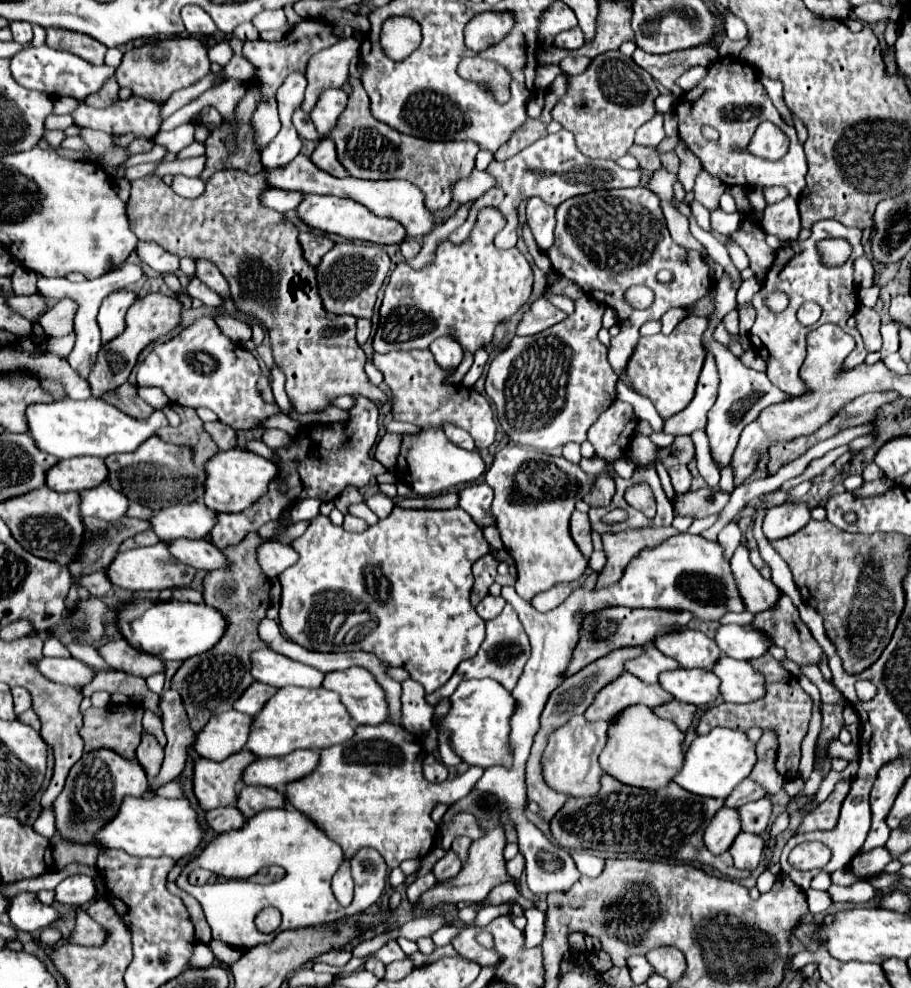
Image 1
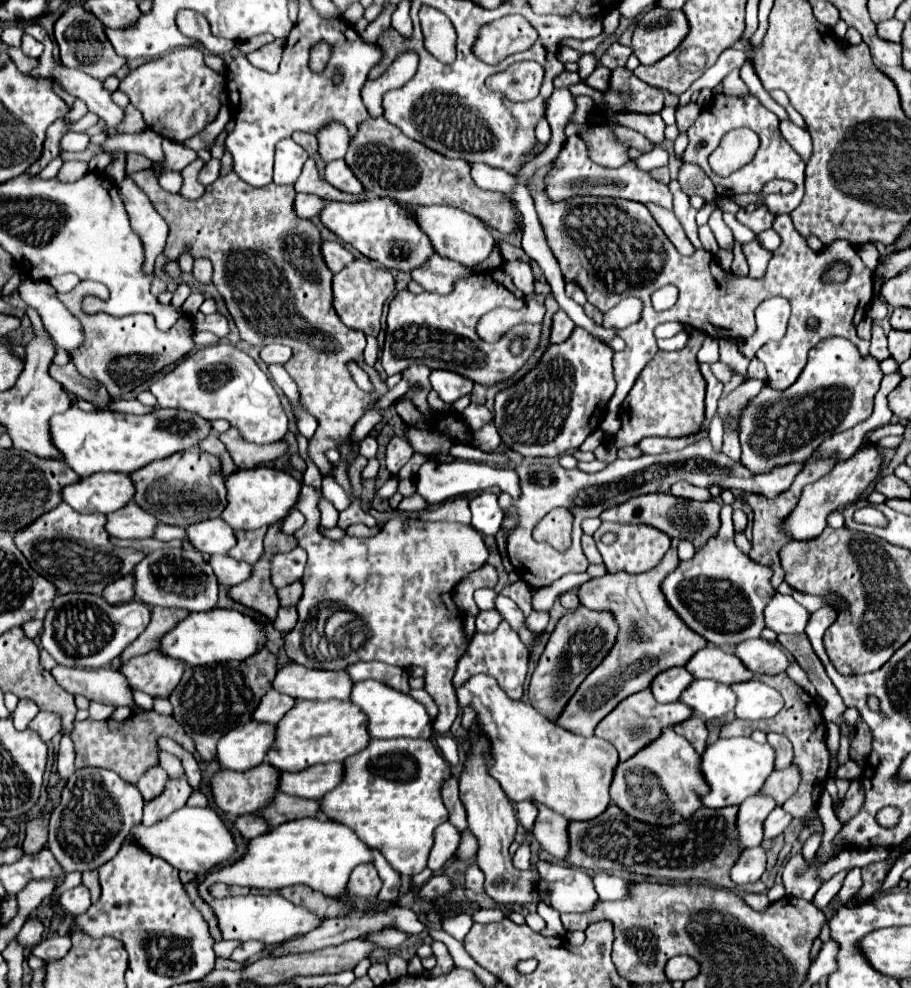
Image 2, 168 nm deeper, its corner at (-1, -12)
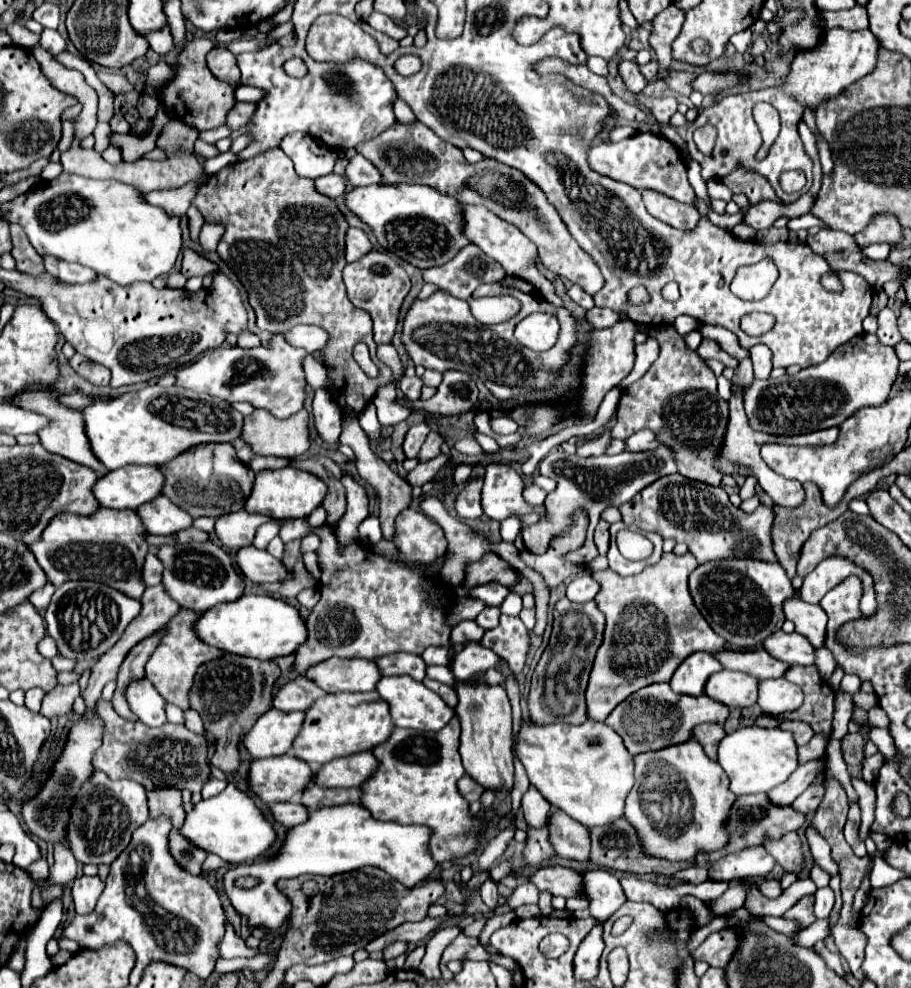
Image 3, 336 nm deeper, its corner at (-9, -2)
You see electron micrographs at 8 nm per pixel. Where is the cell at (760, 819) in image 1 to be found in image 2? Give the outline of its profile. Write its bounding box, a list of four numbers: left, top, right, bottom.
[764,807,794,839]

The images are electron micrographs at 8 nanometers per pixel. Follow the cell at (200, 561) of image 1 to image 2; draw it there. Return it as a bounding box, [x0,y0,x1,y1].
[210,555,252,587]

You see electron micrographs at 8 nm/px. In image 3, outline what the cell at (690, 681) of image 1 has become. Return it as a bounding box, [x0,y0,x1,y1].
[704,669,758,707]

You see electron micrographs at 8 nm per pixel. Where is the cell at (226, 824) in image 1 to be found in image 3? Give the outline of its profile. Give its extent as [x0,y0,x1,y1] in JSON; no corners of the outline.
[270,803,308,827]

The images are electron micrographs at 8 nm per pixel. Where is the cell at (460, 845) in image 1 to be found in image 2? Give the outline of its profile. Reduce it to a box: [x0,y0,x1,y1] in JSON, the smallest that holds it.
[464,865,484,893]

